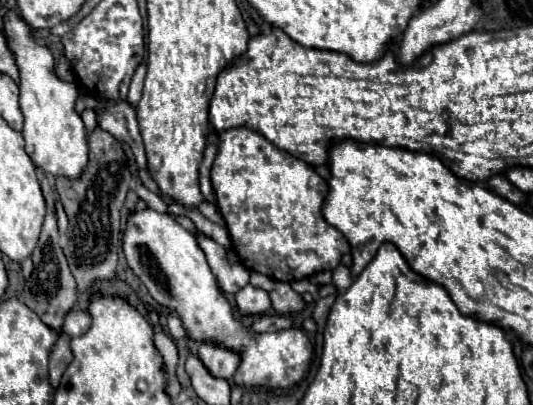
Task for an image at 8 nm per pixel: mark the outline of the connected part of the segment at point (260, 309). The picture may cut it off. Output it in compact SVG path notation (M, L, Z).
M247 285L239 293L235 293L235 307L239 315L263 315L271 309L271 301L267 291Z

